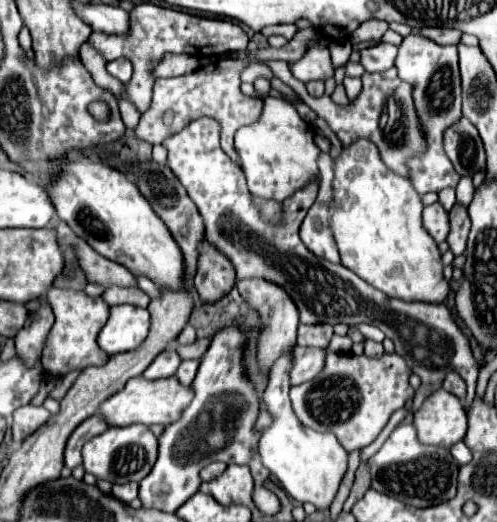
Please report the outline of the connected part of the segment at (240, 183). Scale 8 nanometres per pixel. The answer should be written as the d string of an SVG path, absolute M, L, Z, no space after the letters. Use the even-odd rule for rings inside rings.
M200 118L188 124L182 132L164 140L168 148L168 166L178 176L188 196L198 206L206 226L206 242L222 252L236 270L236 282L244 278L262 278L278 284L294 300L302 324L374 324L396 346L396 352L408 362L414 374L422 378L422 386L416 390L411 413L415 413L424 398L442 386L446 372L456 370L466 382L466 410L474 400L474 388L478 378L478 366L472 358L468 338L460 332L450 310L444 304L430 302L406 302L390 298L378 292L374 286L358 278L342 264L332 264L314 256L300 240L298 228L318 196L318 176L310 178L302 190L280 202L282 214L278 224L262 218L260 208L246 186L244 172L234 164L220 148L220 124L212 118Z

